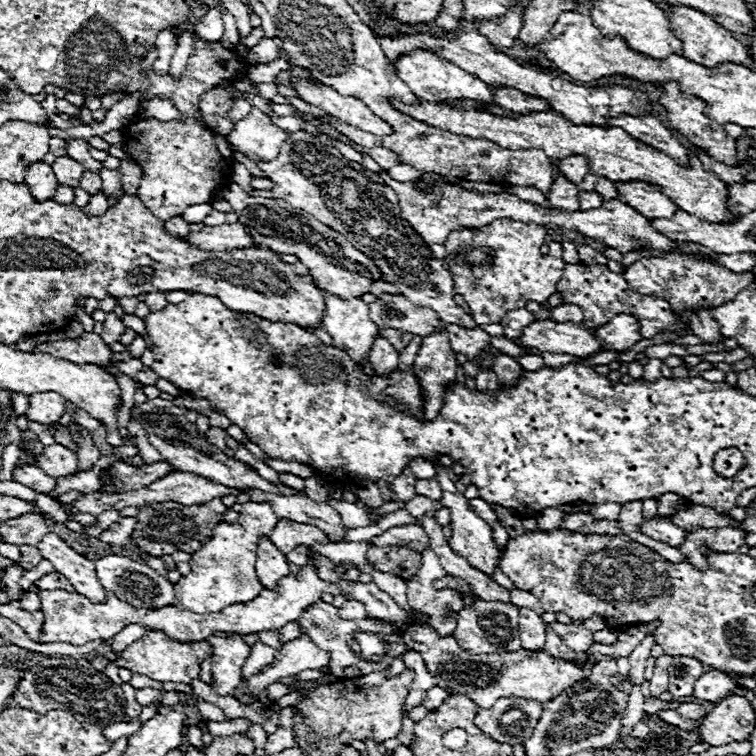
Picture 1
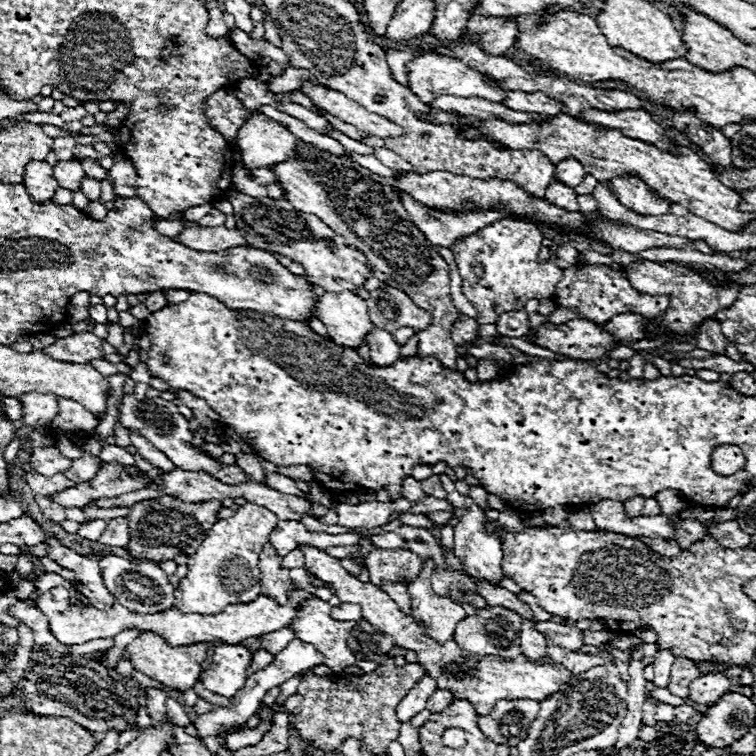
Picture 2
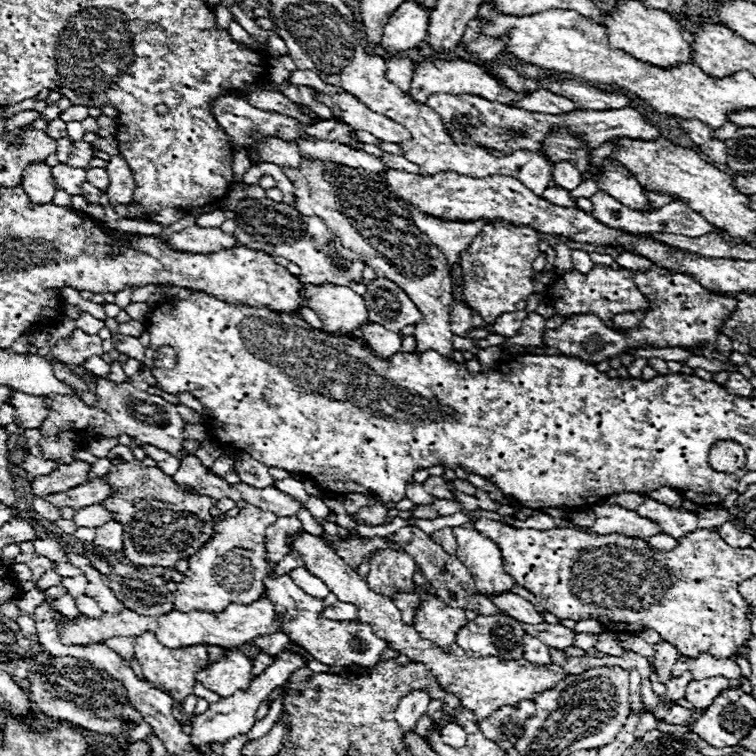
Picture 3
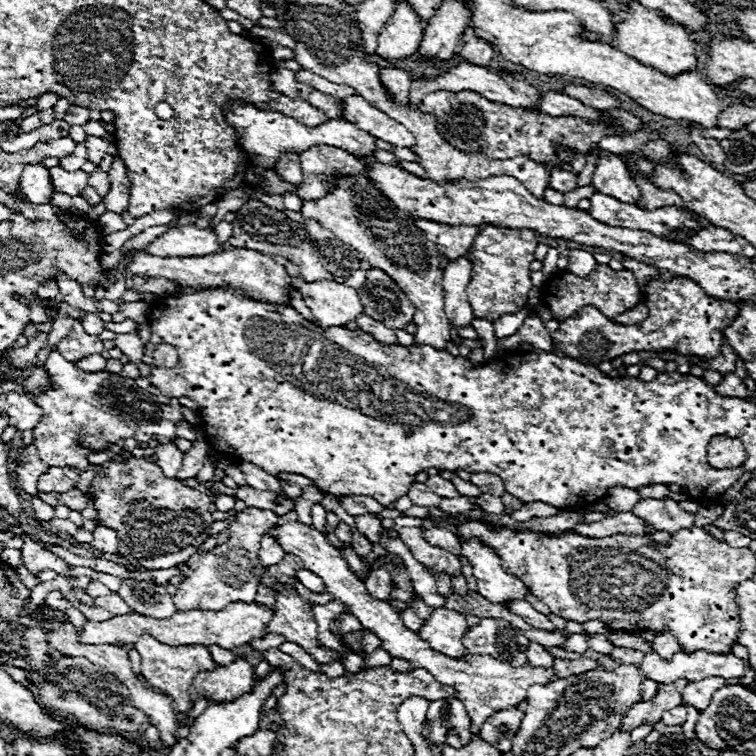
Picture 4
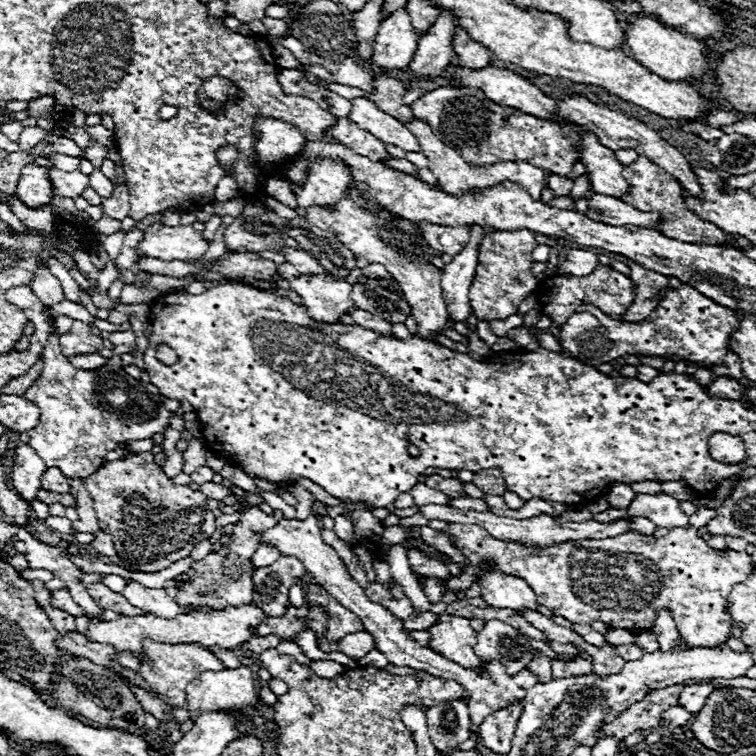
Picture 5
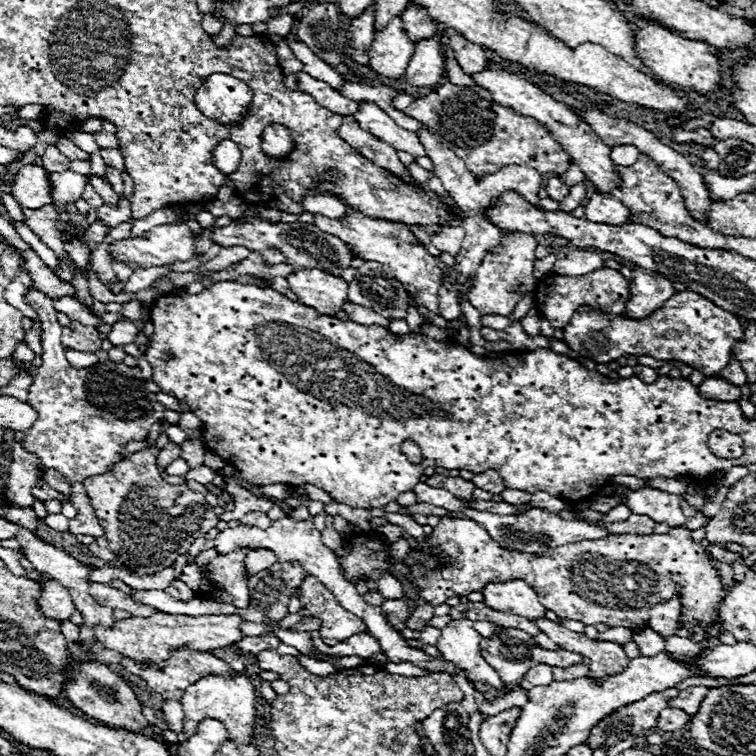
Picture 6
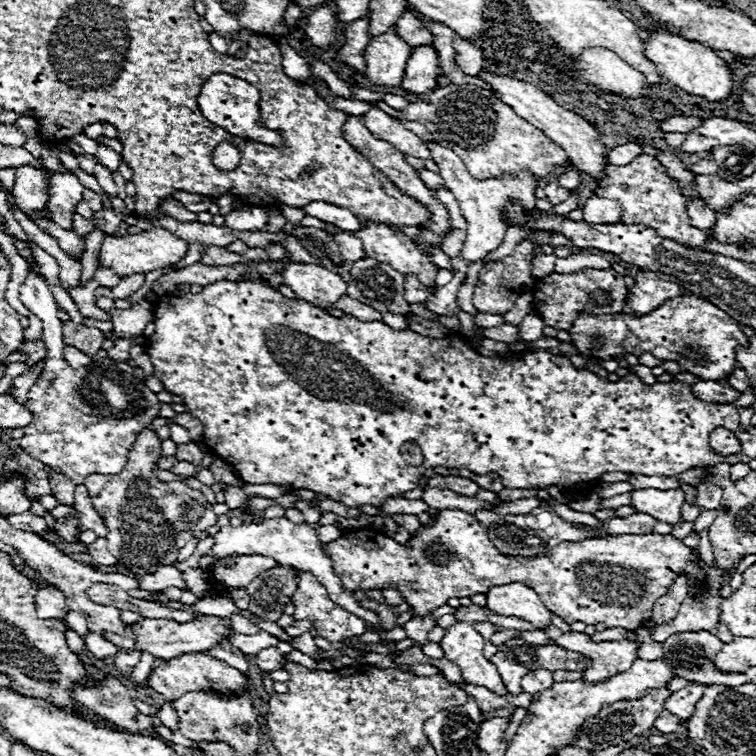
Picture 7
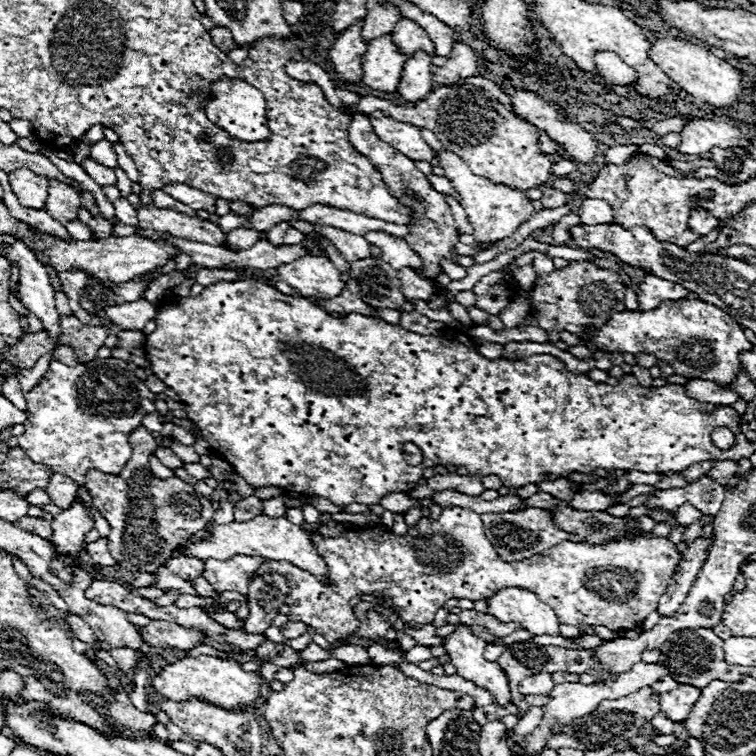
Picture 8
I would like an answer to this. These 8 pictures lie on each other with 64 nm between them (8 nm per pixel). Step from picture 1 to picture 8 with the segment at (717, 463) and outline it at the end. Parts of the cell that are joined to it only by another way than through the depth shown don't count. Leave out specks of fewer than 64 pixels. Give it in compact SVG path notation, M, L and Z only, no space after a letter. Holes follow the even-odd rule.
M716 428L712 432L712 440L714 440L714 446L722 448L722 450L734 446L734 436L732 436L732 432L728 428Z

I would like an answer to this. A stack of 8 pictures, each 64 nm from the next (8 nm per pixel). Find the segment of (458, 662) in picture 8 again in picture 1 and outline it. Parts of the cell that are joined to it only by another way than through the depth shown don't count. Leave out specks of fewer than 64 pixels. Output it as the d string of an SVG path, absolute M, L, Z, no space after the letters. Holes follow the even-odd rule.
M426 548L422 552L420 570L416 572L416 576L408 578L406 584L408 584L408 602L412 610L430 614L432 618L430 626L440 636L450 636L456 628L456 612L464 606L464 602L462 602L462 594L458 594L452 588L442 588L442 590L434 588L434 580L444 576L446 576L446 570L438 564L438 556L430 548ZM448 604L452 606L454 612L452 612L452 618L444 622L442 614Z

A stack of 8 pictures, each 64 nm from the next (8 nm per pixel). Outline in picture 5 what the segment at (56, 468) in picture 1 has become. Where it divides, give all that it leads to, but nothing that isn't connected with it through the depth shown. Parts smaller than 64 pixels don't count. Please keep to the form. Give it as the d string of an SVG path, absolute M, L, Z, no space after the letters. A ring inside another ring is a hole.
M20 444L16 448L14 466L12 466L12 486L24 500L34 500L40 490L40 476L46 472L46 464L28 444Z

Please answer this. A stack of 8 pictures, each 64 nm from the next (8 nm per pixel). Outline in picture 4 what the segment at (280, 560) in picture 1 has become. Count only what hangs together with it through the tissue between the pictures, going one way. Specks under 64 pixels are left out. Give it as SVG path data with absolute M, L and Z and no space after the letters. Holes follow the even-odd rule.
M290 578L290 580L284 584L284 588L278 590L276 606L274 606L274 616L272 616L270 624L268 624L268 632L282 634L288 642L300 644L300 646L302 646L306 652L310 652L310 654L314 656L314 660L320 662L320 664L328 664L328 662L332 662L332 660L342 660L342 656L352 654L352 648L346 646L344 642L340 642L340 650L326 650L326 648L320 646L320 640L318 640L318 624L316 624L316 620L314 620L314 616L312 616L312 608L316 606L316 602L306 604L306 602L302 600L302 596L292 590L292 584L294 584L294 580ZM364 630L362 632L362 652L360 652L360 656L368 656L368 654L372 654L378 648L380 648L380 640L372 632Z

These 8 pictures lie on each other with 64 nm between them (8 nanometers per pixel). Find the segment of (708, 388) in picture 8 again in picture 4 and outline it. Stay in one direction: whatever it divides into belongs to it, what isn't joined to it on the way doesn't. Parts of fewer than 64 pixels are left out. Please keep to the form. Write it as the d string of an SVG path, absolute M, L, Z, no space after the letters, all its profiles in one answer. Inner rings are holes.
M726 374L724 380L716 386L716 392L722 396L742 396L748 398L748 388L744 384L744 380L736 374Z

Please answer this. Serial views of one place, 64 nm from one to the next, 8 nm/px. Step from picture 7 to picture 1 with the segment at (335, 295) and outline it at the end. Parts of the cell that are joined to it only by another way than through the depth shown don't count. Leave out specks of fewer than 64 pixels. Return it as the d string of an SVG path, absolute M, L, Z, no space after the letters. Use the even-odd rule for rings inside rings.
M326 296L322 324L332 336L334 346L348 352L348 356L362 368L372 350L372 340L378 334L378 326L370 320L368 304L358 298L342 300L338 296Z

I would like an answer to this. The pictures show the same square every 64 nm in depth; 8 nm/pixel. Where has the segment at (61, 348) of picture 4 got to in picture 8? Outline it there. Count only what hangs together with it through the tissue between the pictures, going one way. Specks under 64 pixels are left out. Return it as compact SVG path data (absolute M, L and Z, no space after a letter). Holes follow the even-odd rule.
M76 316L60 318L60 344L72 346L84 364L96 358L96 352L104 346L106 336L108 328L104 326L86 326Z

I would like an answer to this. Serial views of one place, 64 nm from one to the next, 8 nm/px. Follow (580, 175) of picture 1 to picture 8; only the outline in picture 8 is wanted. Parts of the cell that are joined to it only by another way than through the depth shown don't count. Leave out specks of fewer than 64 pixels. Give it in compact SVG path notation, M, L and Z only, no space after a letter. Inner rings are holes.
M546 186L544 190L542 190L542 204L544 204L544 208L558 208L558 206L562 206L562 204L566 204L566 200L568 200L568 194L564 194L564 192L558 192L558 190L554 190L552 186Z

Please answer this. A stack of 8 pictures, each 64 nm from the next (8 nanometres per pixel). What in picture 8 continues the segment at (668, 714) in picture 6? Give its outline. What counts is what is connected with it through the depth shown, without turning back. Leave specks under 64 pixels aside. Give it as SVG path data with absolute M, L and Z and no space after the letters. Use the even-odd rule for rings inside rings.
M658 712L652 718L652 726L658 730L658 734L672 734L674 732L674 722L664 716L664 712Z

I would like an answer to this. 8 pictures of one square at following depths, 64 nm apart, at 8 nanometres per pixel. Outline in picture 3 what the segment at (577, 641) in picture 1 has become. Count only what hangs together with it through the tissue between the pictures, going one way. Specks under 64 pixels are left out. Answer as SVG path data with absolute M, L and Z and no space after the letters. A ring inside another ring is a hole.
M546 622L546 624L530 626L530 628L522 624L522 628L524 628L528 634L542 638L542 640L544 640L548 646L552 646L552 648L564 650L564 648L568 648L568 646L574 646L576 632L570 630L570 628L566 628L566 626L562 626L562 624L548 624L548 622Z

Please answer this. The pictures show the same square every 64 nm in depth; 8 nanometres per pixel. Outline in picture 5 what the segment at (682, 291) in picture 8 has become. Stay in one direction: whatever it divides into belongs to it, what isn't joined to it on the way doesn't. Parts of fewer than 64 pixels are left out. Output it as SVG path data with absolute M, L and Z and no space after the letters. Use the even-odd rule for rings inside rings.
M628 262L630 278L634 280L634 292L636 300L634 304L620 316L624 322L642 322L650 316L658 300L664 296L664 290L668 288L666 276L658 272L650 272L648 268L642 268L640 264Z

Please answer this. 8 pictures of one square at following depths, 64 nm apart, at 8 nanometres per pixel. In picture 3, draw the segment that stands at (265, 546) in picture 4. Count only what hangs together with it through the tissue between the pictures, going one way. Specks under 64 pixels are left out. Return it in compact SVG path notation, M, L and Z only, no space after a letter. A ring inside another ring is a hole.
M296 516L276 520L266 530L266 554L272 562L280 562L290 552L288 540L294 536L294 532L302 532L302 524Z

